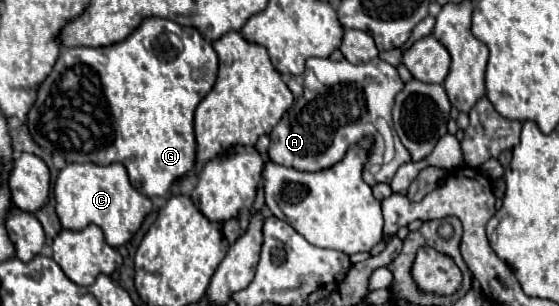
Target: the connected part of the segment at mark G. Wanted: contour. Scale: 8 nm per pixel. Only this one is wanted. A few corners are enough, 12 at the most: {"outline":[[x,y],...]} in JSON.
{"outline":[[147,18],[63,48],[27,114],[67,162],[147,198],[195,166],[217,78],[195,30]]}

